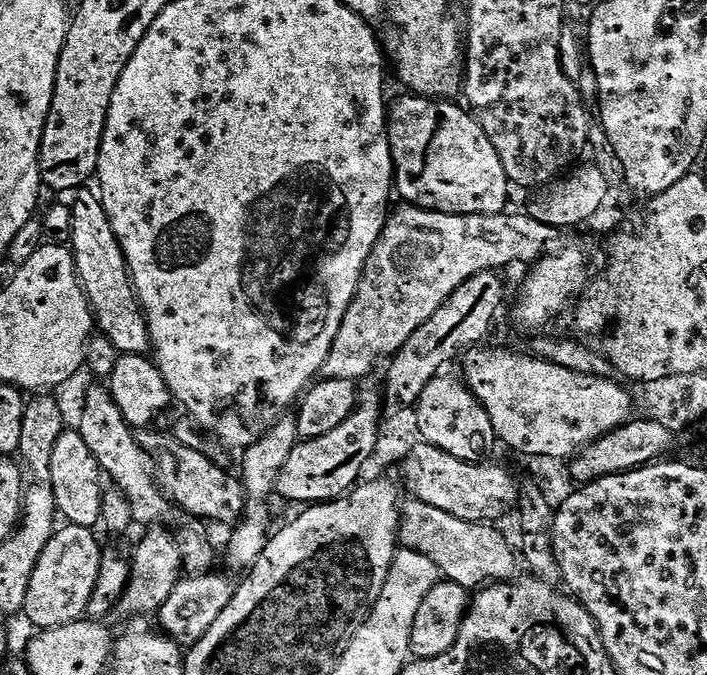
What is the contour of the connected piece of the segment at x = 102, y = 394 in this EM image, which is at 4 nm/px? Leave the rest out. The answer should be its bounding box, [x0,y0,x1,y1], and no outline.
[78,386,153,501]

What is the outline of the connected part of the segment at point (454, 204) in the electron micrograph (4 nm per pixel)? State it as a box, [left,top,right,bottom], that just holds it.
[386,92,510,214]

